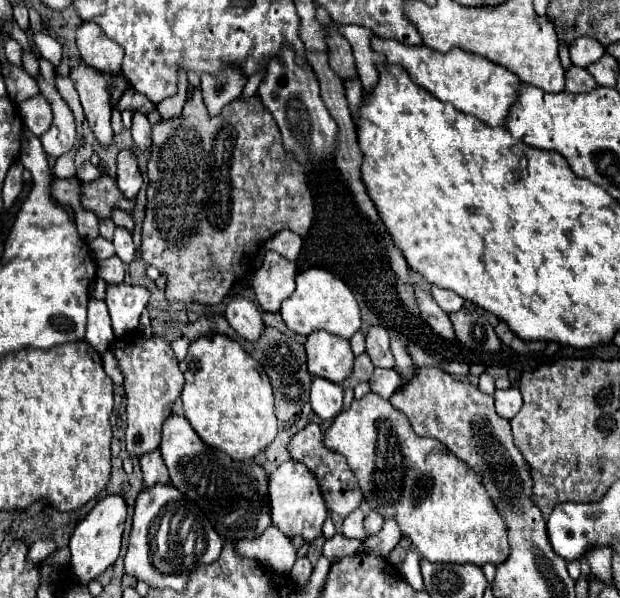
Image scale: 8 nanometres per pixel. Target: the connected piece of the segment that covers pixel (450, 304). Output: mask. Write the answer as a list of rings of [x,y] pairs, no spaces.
[[[431,286],[431,296],[435,298],[435,302],[447,312],[459,312],[463,308],[463,298],[451,290],[445,290],[445,288],[439,288],[439,286]]]

